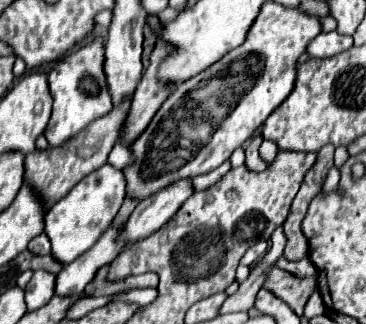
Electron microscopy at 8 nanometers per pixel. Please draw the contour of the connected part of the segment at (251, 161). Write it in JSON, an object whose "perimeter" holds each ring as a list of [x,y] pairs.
{"perimeter":[[[256,134],[252,138],[252,142],[248,144],[248,148],[246,148],[246,166],[252,168],[252,170],[260,170],[262,172],[264,168],[268,168],[268,162],[266,160],[260,160],[260,154],[258,154],[260,144],[262,144],[262,136]]]}

